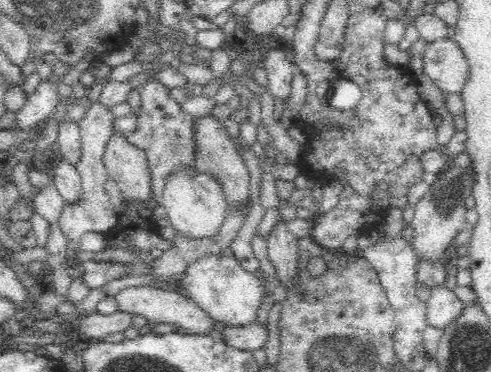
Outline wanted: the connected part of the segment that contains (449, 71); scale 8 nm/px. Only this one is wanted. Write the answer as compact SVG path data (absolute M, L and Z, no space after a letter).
M446 36L444 40L436 40L426 46L424 74L434 80L440 92L462 96L464 82L470 74L470 64L456 40Z

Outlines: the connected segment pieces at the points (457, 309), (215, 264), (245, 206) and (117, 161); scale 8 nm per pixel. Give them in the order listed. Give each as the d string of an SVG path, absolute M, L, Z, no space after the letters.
M438 286L432 288L430 300L426 302L426 310L428 310L428 326L446 330L464 314L466 304L460 302L452 290Z
M206 256L194 262L186 274L180 278L184 284L184 294L194 300L194 304L216 324L224 324L226 328L246 328L258 324L258 312L268 292L264 280L260 280L254 272L246 272L236 258L228 256Z
M198 118L198 134L196 134L196 148L198 148L198 158L196 158L196 172L210 176L216 184L220 184L222 194L226 196L226 210L228 214L240 212L244 218L250 210L250 174L244 164L244 160L238 156L236 148L230 144L226 136L226 128L220 124L218 118Z
M112 130L104 148L104 166L108 178L118 182L122 196L150 204L148 156L128 140L128 134Z

